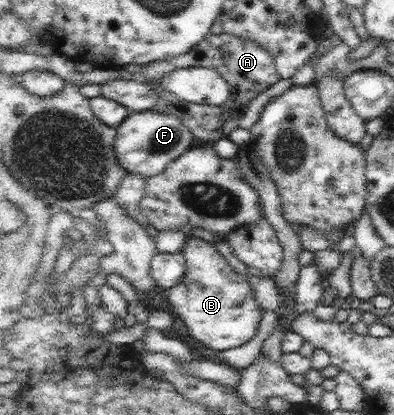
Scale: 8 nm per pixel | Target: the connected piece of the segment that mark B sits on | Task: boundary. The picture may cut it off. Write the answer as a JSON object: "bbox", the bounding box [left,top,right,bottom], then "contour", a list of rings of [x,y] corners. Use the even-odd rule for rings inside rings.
{"bbox":[169,236,266,352],"contour":[[[191,236],[184,246],[184,254],[188,259],[188,272],[178,286],[169,290],[169,299],[175,314],[185,323],[190,334],[200,343],[219,352],[229,348],[238,348],[254,341],[259,334],[266,312],[257,300],[250,278],[236,272],[232,264],[220,254],[215,244],[202,238]]]}

